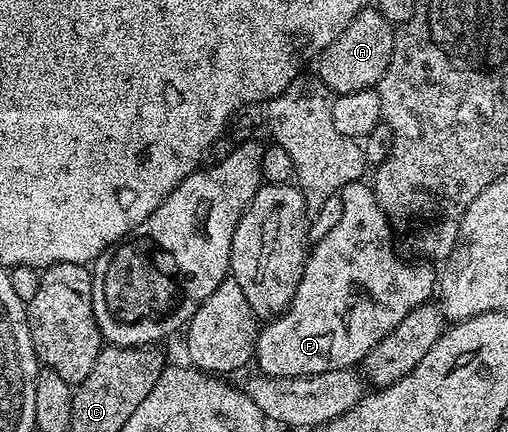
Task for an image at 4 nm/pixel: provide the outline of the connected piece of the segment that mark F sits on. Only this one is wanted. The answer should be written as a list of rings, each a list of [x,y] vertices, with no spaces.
[[[363,180],[351,181],[348,186],[341,189],[338,194],[338,200],[344,206],[340,209],[340,218],[329,227],[324,233],[324,238],[320,242],[311,246],[308,254],[308,262],[304,264],[304,274],[298,283],[298,291],[294,295],[294,299],[289,303],[287,309],[280,314],[279,317],[269,320],[267,324],[261,328],[260,338],[256,340],[255,364],[260,364],[259,372],[269,377],[303,377],[309,373],[321,373],[322,371],[334,371],[335,369],[347,369],[356,367],[363,362],[364,357],[375,345],[386,335],[390,335],[390,331],[394,331],[394,327],[398,327],[398,323],[402,323],[402,319],[406,319],[406,315],[410,315],[410,311],[414,311],[414,307],[425,304],[429,300],[428,297],[433,296],[434,290],[438,285],[438,277],[428,265],[411,265],[408,261],[403,261],[398,254],[392,249],[392,225],[389,214],[381,209],[376,201],[376,194],[371,184],[364,185]]]

